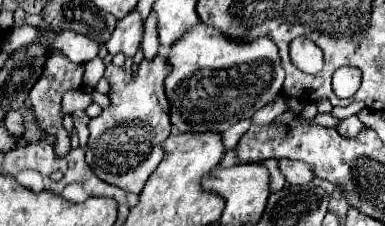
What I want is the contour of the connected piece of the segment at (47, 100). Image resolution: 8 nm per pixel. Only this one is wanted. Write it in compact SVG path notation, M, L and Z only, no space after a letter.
M54 52L48 56L44 72L40 76L40 80L34 84L32 92L30 92L30 106L34 110L36 122L44 128L46 134L54 134L56 136L56 144L54 150L56 154L68 154L70 152L70 136L66 132L66 128L62 126L62 96L68 90L80 90L82 88L82 74L84 74L84 66L74 64L72 60L68 60L64 54Z

